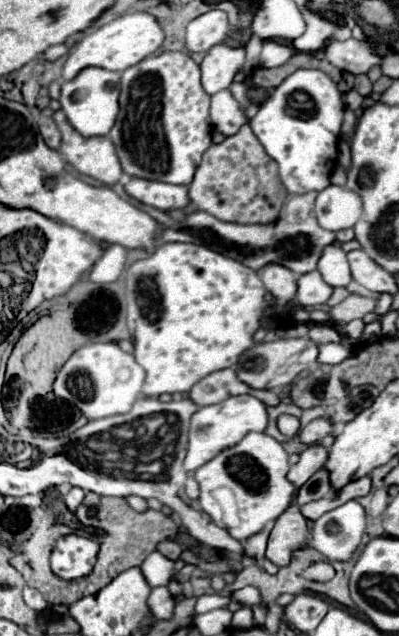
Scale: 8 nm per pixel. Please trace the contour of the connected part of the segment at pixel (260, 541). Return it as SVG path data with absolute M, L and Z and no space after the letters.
M269 522L261 534L255 534L247 540L247 544L244 548L245 557L257 558L261 562L261 558L265 556L265 546L267 546L267 536L273 528L273 522Z

